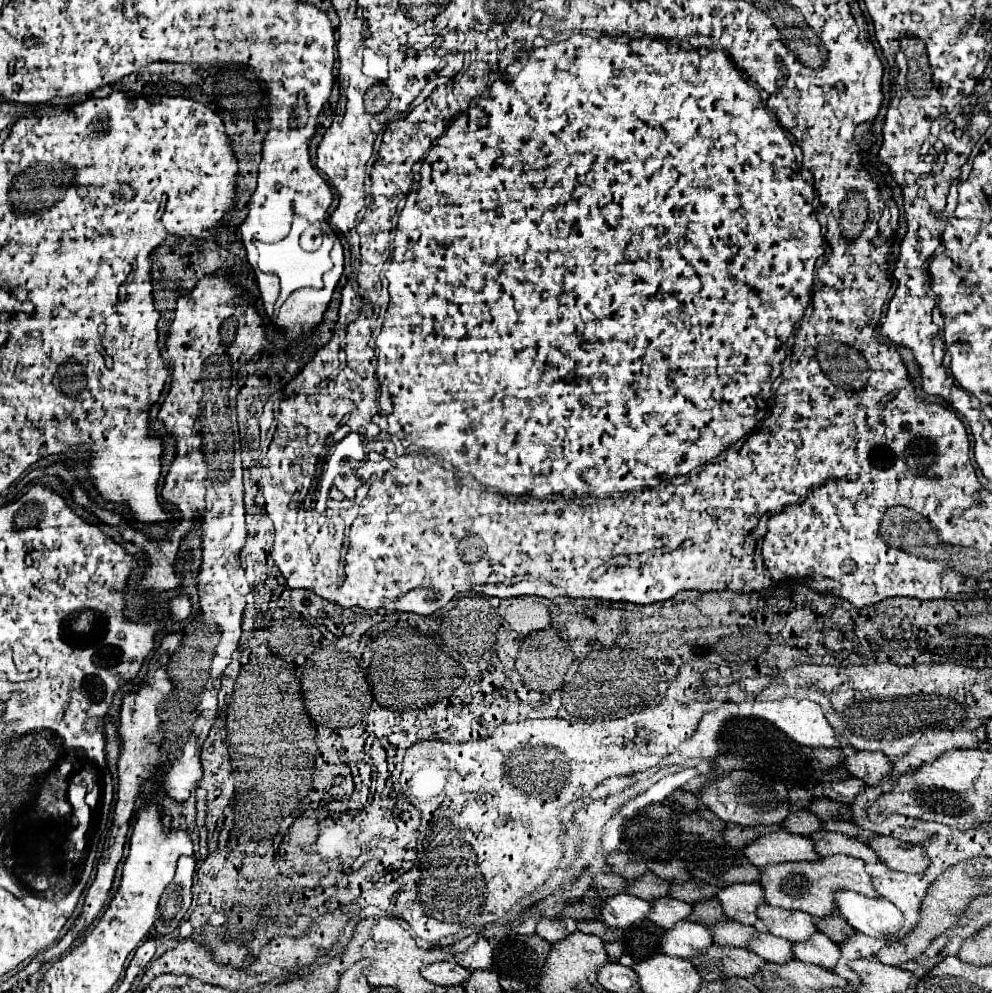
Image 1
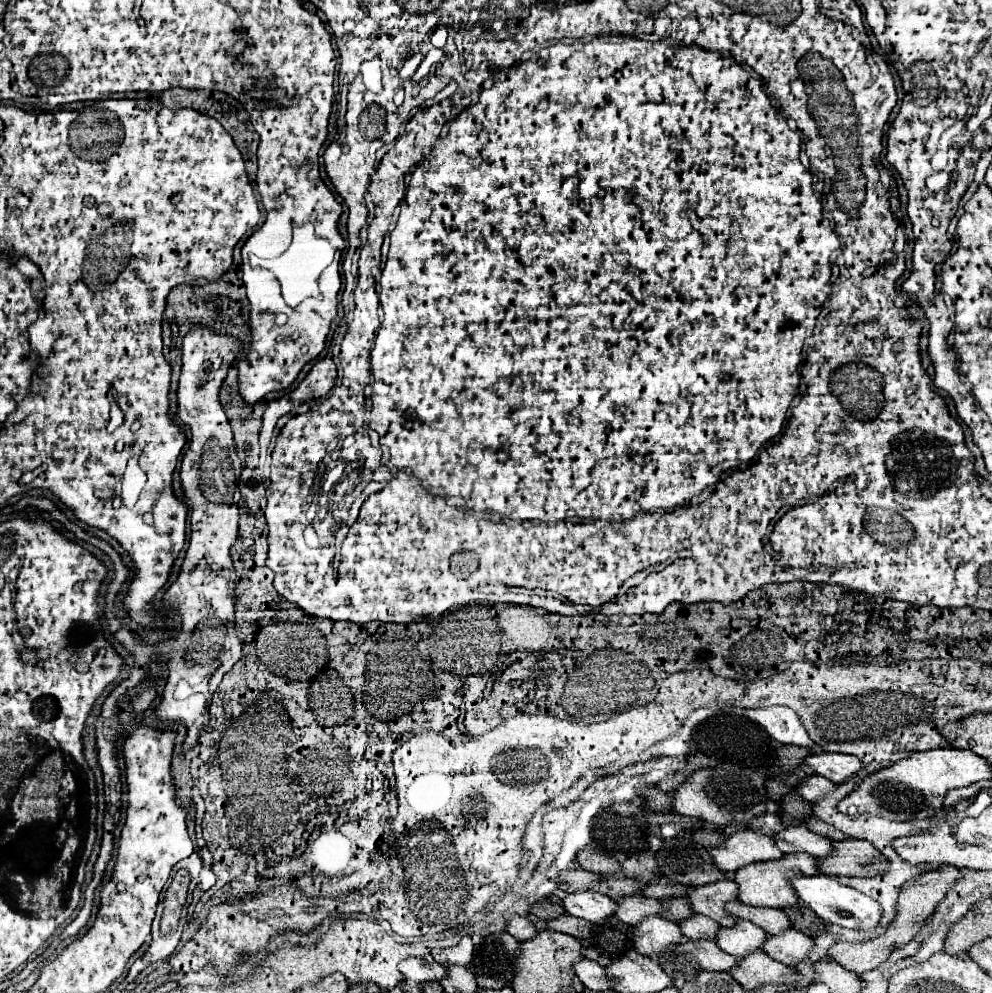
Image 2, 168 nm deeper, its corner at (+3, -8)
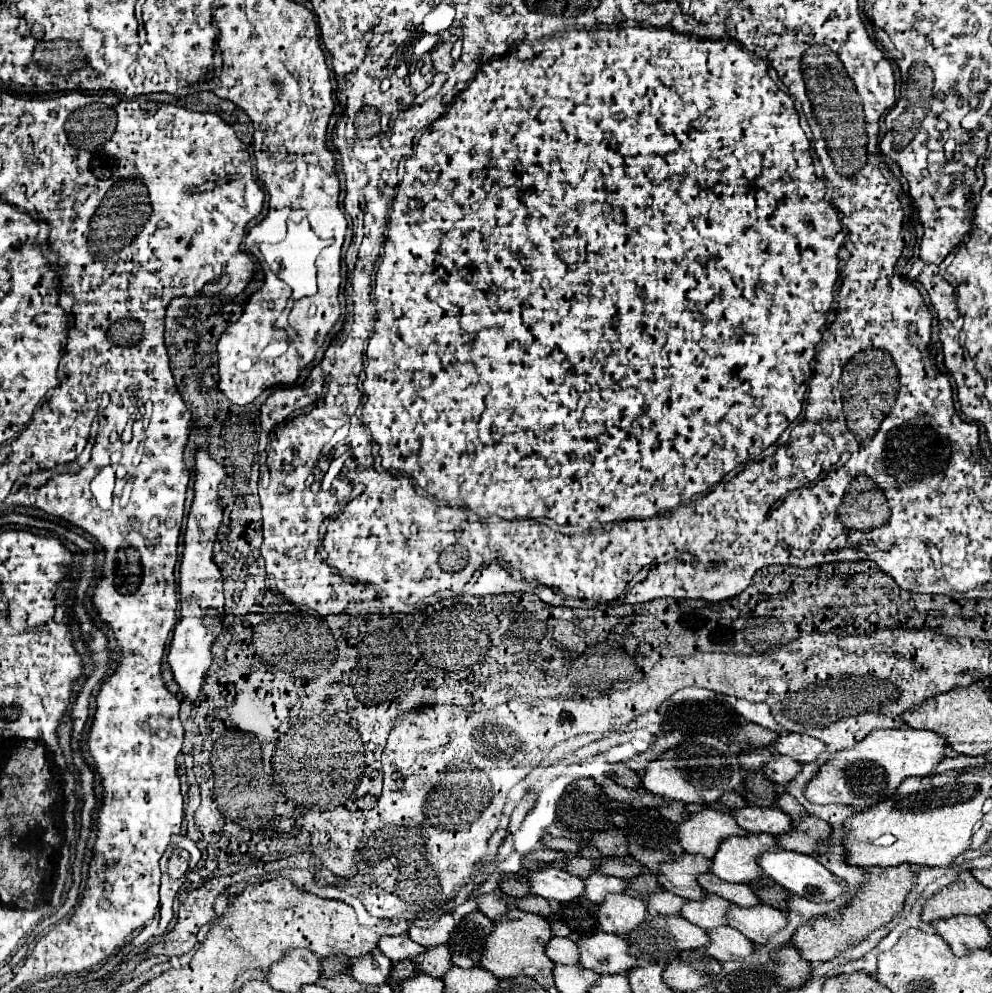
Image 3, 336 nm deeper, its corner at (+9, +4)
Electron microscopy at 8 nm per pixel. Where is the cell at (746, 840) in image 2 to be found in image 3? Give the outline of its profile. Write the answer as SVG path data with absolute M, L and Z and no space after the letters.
M703 808L687 816L679 828L679 844L689 854L701 854L705 858L713 858L719 842L729 834L745 834L727 812L719 812L713 808Z

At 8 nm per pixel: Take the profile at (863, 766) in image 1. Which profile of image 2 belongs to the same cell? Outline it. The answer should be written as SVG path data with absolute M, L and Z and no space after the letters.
M821 752L821 754L811 754L805 758L805 764L809 764L817 774L829 778L835 784L843 784L849 778L857 776L863 768L861 760L849 754L831 754L831 752Z

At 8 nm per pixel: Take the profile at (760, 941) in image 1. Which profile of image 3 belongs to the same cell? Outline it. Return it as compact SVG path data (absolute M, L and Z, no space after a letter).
M705 894L703 900L687 900L681 908L681 916L703 930L711 930L721 924L727 924L727 906L731 904L725 898L717 894Z

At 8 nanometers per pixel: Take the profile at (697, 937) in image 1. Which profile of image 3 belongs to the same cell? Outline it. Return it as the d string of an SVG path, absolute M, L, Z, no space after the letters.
M607 894L597 908L597 922L605 932L627 934L647 918L645 902L629 894Z

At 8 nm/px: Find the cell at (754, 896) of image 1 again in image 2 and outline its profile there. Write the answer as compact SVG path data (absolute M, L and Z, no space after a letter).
M719 880L719 882L707 884L707 886L695 888L689 894L689 900L691 900L691 906L693 906L693 910L697 914L709 916L717 924L721 924L725 928L731 928L731 926L737 924L737 918L727 914L725 902L729 904L729 902L739 900L737 890L739 888L737 888L737 884L733 880Z

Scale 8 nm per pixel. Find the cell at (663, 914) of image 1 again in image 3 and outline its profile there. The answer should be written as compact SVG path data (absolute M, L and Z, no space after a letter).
M591 872L587 878L583 878L585 888L583 888L583 896L591 902L603 902L603 898L611 892L623 892L627 882L615 876L605 876L599 872Z

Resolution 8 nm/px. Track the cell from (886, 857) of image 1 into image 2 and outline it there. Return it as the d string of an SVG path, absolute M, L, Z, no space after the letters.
M867 840L835 842L829 858L821 858L819 866L829 876L877 876L879 852Z

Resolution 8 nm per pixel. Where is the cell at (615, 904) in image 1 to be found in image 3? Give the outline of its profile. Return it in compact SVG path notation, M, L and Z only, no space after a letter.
M541 866L529 872L527 880L531 894L557 902L569 902L583 894L583 880L579 876L571 876L569 872L553 866Z

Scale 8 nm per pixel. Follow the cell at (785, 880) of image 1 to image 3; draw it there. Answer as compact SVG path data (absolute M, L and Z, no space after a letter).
M745 834L721 840L717 854L711 858L711 872L725 882L749 884L763 876L755 858L767 850L777 850L771 834Z

